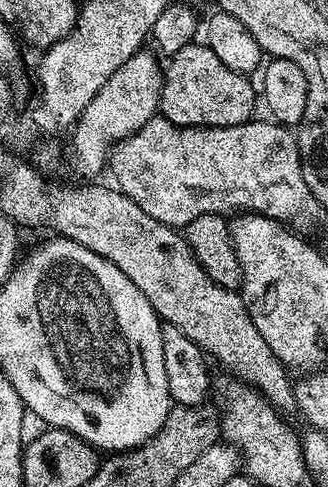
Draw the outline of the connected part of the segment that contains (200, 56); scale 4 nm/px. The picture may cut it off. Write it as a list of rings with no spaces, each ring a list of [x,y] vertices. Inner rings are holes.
[[[191,44],[180,48],[169,59],[164,70],[162,80],[162,105],[161,117],[172,120],[177,126],[235,126],[251,121],[254,110],[254,98],[256,102],[256,86],[247,75],[232,71],[212,52],[212,48],[206,44]]]

